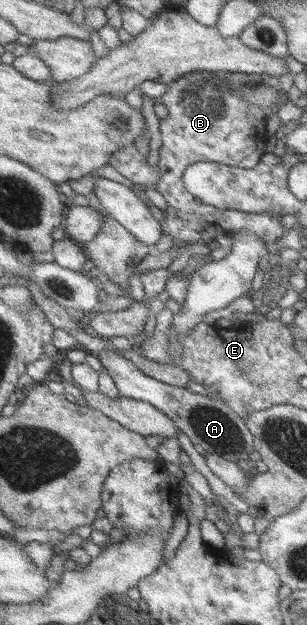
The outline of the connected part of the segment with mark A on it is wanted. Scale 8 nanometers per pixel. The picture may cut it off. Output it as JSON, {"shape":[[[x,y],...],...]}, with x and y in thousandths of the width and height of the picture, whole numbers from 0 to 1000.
{"shape":[[[336,558],[316,573],[336,592],[368,605],[401,635],[463,640],[518,651],[550,669],[622,701],[629,710],[655,714],[674,725],[720,726],[733,733],[772,739],[805,734],[827,720],[827,698],[805,677],[739,650],[723,638],[697,638],[678,632],[638,630],[609,619],[573,619],[508,608],[459,595],[427,576],[381,562]]]}

